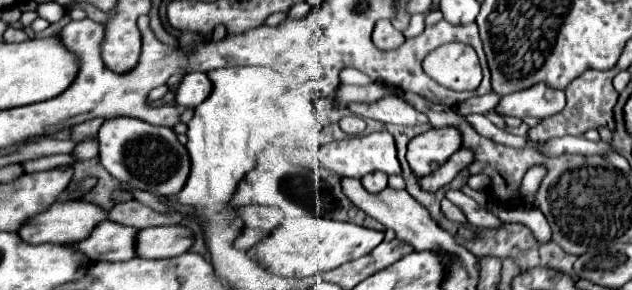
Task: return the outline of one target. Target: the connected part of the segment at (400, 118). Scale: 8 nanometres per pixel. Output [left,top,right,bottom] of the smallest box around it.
[349,95,425,126]

